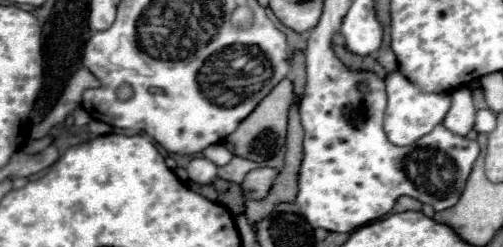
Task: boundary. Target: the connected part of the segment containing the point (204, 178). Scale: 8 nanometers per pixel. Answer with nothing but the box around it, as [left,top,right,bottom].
[187,157,217,185]

